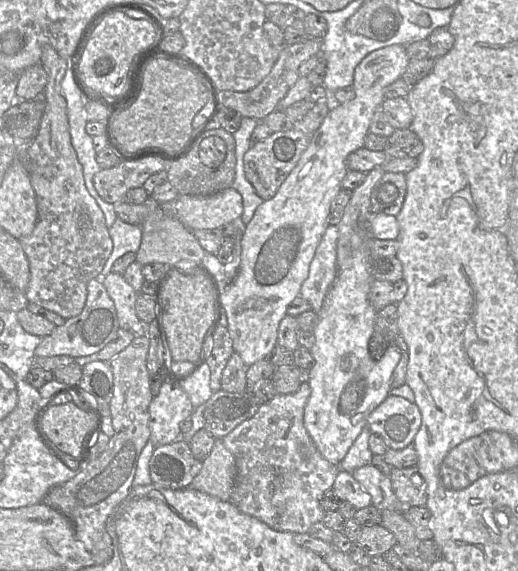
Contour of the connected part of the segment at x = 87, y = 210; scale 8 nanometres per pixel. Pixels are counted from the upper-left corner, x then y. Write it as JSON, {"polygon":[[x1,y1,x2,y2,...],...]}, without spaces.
{"polygon":[[44,45,40,63,48,76,44,90,45,110,37,135,25,146,26,168,36,195,37,222,30,235,18,240,28,258,30,268,30,280,25,292,27,300,69,319,83,310,87,299,87,284,101,274,113,250,113,242,104,213,86,188,83,167,71,142,67,102,61,90,68,59,60,56,52,46]]}

